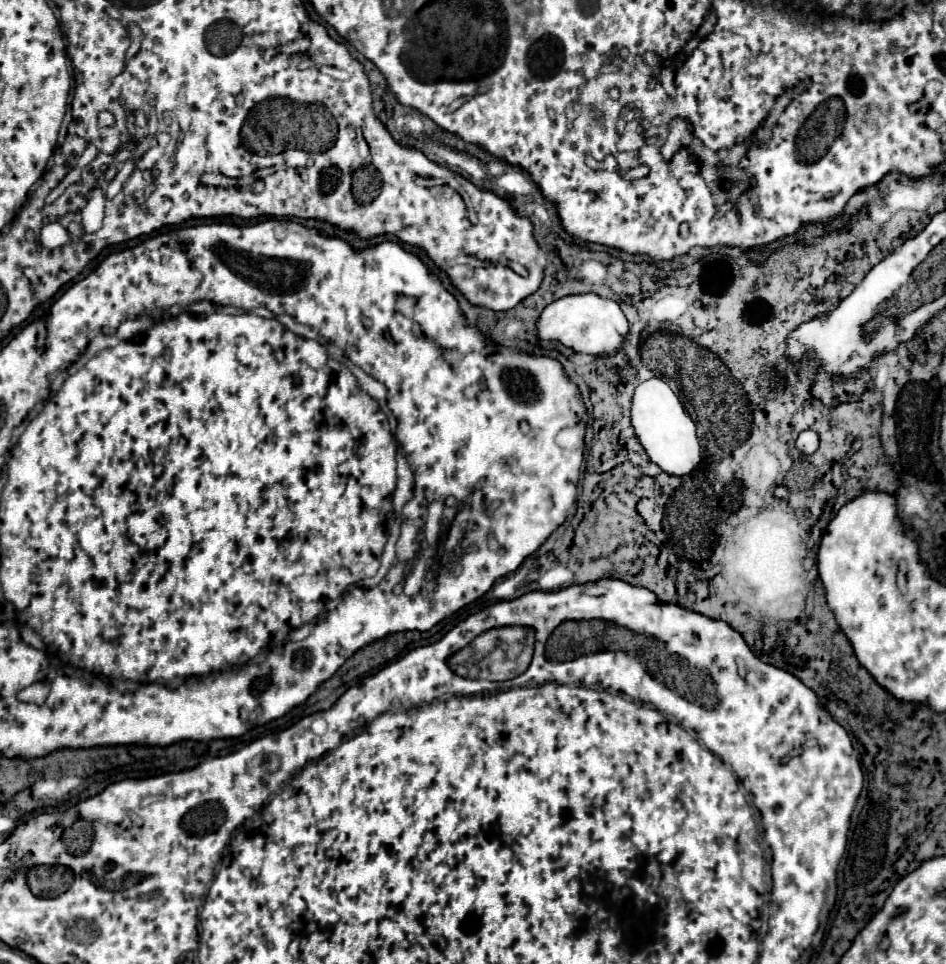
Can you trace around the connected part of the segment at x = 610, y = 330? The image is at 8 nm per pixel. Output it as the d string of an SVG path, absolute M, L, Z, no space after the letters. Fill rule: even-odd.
M572 294L548 304L538 320L538 336L542 340L558 340L574 352L582 354L614 354L628 334L628 320L618 302L598 294Z

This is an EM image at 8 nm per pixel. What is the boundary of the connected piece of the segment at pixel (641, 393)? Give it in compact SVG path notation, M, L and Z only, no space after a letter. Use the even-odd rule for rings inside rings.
M650 378L636 386L632 396L632 428L650 462L670 476L692 474L702 464L702 448L696 436L696 424L686 414L682 402L662 378Z

